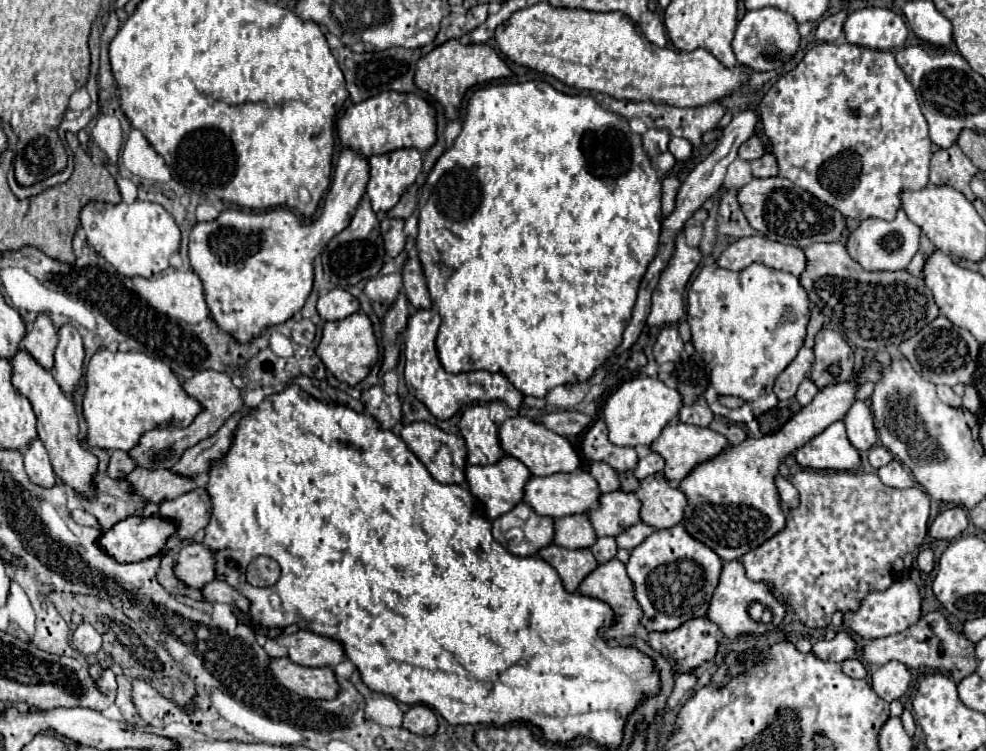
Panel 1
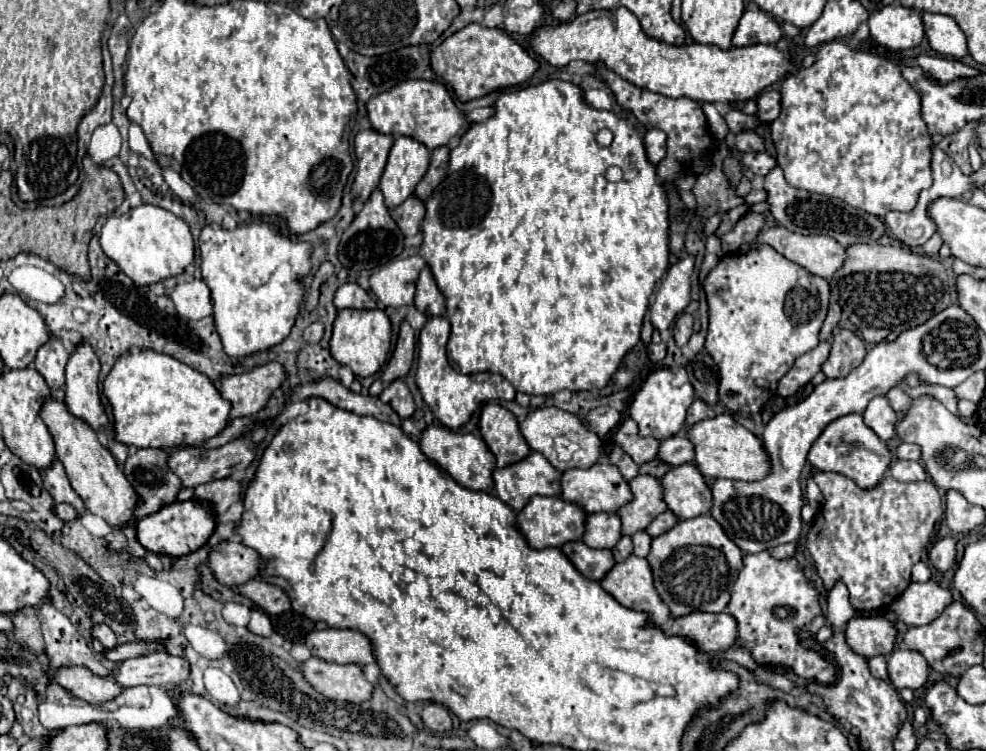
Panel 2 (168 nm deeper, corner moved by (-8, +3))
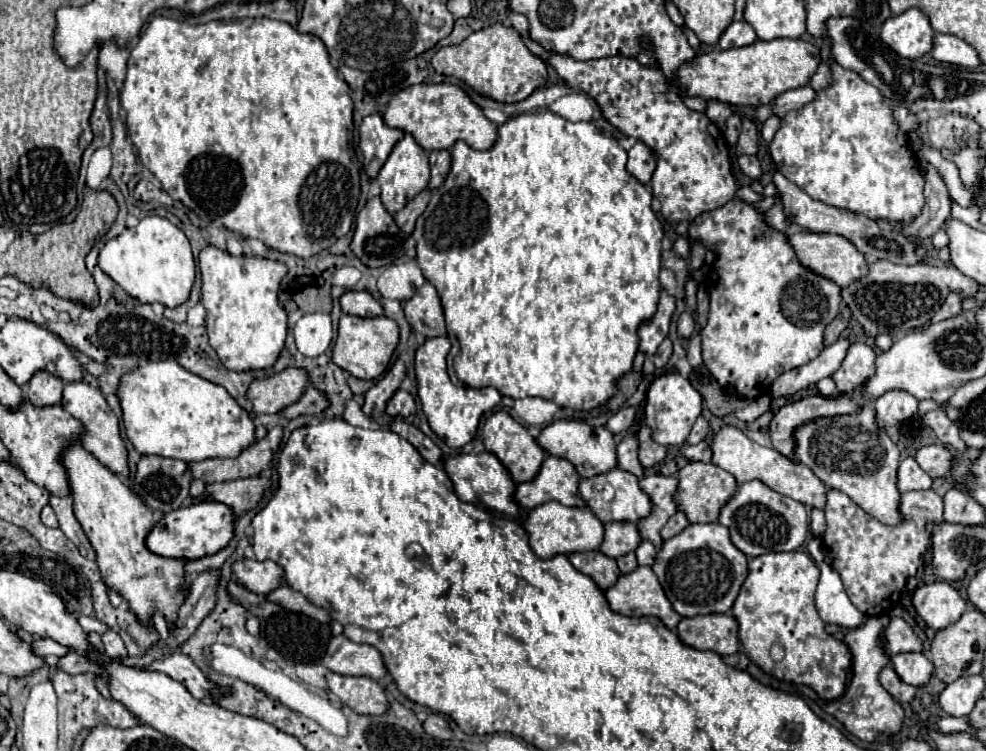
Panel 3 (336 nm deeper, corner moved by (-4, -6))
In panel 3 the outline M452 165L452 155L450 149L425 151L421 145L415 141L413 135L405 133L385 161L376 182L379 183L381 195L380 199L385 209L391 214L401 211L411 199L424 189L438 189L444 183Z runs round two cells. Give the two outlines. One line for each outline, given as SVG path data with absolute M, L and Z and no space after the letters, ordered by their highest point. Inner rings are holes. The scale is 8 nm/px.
M405 133L405 136L395 144L376 177L376 182L381 186L380 199L389 213L401 211L418 193L428 188L431 179L429 154L430 152L425 151L410 133Z
M450 149L430 151L430 176L428 188L435 190L441 187L452 165L452 155Z

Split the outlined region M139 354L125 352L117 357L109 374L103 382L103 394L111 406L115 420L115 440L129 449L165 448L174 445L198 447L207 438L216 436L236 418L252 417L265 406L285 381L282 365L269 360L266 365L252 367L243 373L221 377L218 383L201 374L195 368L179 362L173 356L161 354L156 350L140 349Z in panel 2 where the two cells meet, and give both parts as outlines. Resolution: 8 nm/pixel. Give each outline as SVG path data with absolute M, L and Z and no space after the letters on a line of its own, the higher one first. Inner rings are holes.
M140 349L139 354L125 352L117 357L103 382L103 394L111 406L115 420L115 440L129 449L165 448L174 445L198 447L207 438L216 436L228 425L231 403L222 398L216 383L195 368L173 356L156 350Z
M269 360L266 365L252 367L243 373L221 377L216 388L231 403L228 425L236 418L252 417L265 406L285 381L282 365Z

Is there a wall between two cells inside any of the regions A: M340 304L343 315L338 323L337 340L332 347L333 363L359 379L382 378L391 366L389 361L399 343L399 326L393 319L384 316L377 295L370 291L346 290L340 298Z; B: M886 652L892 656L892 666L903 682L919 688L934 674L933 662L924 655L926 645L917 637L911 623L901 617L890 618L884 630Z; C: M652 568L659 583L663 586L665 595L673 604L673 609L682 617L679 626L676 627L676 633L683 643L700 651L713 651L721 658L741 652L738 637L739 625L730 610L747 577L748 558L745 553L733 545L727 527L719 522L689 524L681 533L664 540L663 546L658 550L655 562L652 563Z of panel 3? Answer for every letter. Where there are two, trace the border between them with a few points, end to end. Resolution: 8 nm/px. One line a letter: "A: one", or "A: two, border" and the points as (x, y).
A: two, border (343, 314), (363, 317), (383, 316)
B: two, border (923, 652), (902, 651), (892, 656)
C: two, border (729, 612), (708, 612), (706, 614), (682, 617)

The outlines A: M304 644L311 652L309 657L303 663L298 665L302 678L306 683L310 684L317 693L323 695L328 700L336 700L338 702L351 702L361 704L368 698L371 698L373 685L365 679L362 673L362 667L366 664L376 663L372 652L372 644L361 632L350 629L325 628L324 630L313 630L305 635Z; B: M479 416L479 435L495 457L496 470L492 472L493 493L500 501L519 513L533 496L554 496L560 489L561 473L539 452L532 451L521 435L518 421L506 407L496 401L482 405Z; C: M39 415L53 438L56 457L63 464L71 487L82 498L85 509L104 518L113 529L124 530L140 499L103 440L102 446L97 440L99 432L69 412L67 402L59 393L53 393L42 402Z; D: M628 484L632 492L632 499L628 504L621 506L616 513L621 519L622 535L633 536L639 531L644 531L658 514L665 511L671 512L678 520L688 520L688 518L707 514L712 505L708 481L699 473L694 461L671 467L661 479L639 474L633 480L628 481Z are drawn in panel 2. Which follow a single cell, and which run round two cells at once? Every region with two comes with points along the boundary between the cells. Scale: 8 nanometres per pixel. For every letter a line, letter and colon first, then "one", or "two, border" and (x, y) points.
A: two, border (312, 657), (320, 657), (326, 661), (336, 663), (357, 663), (361, 667)
B: two, border (531, 451), (516, 462), (496, 468)
C: one
D: two, border (660, 479), (661, 498), (667, 510)

